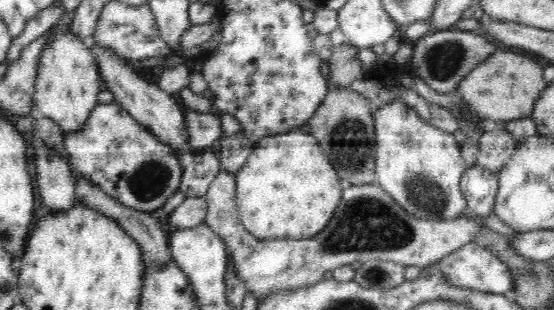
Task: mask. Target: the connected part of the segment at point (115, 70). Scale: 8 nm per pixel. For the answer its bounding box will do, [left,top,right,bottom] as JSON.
[90,41,194,168]

